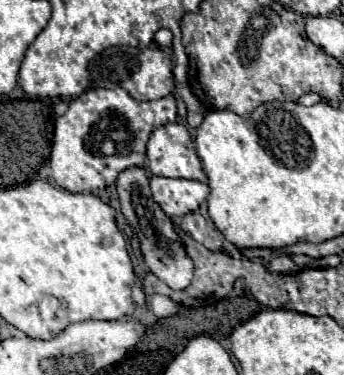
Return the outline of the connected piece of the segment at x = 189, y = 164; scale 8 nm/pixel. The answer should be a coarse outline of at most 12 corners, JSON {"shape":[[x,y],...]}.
{"shape":[[166,123],[148,139],[152,175],[206,181],[190,133]]}

